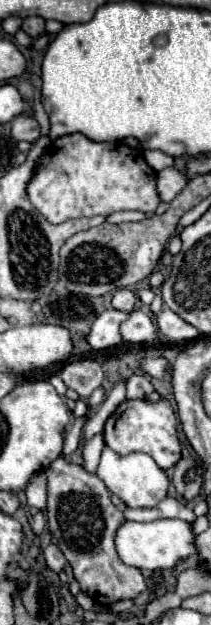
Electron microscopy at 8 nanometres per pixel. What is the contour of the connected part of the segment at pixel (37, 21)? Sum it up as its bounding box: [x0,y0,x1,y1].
[21,17,45,39]

